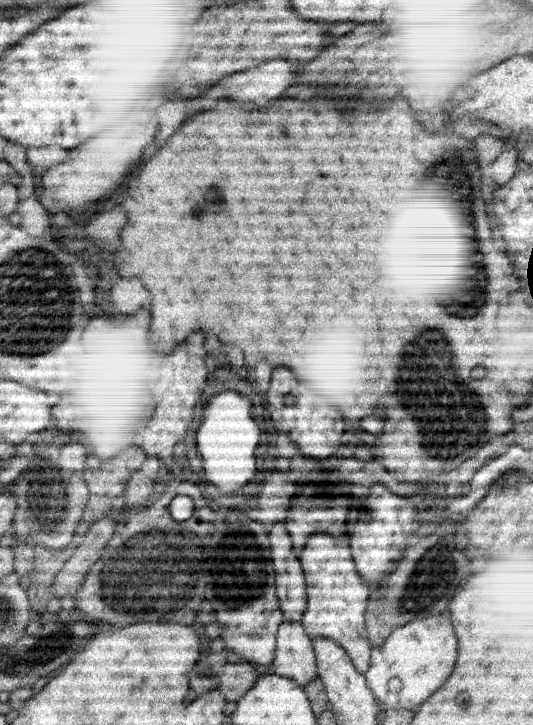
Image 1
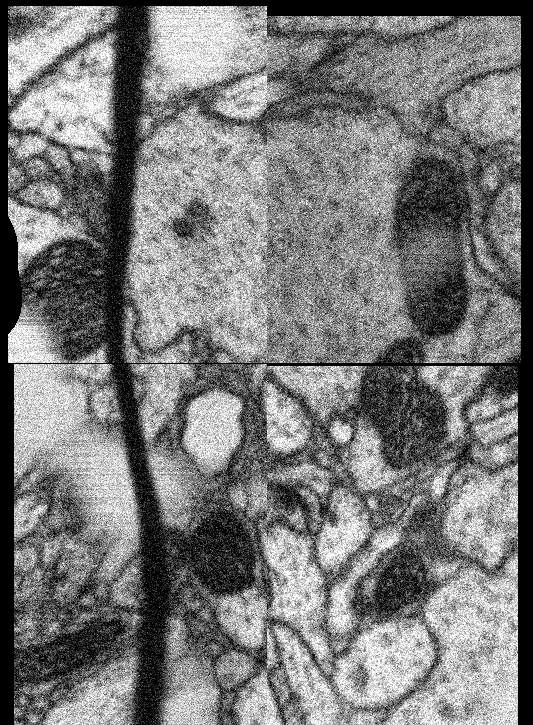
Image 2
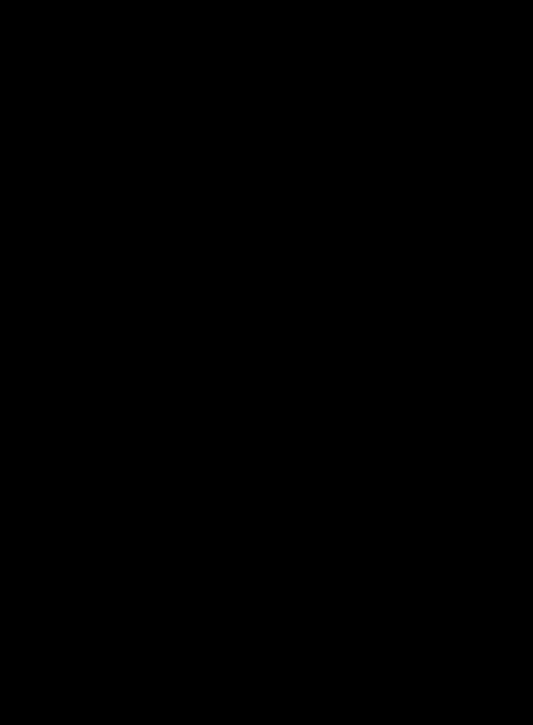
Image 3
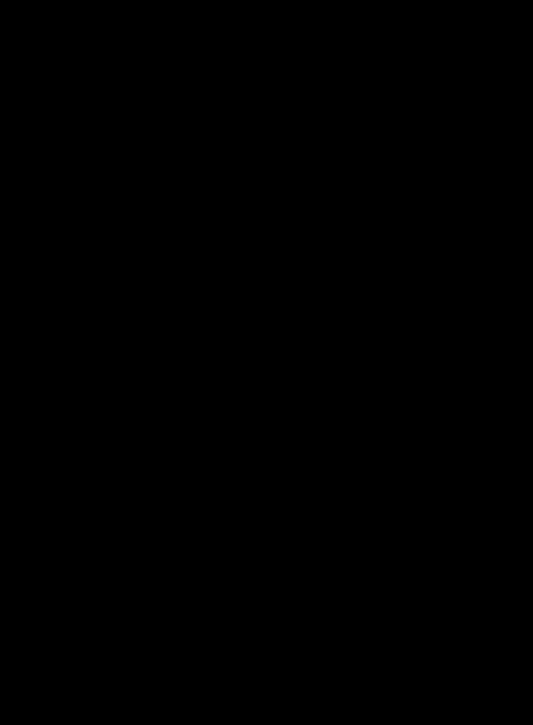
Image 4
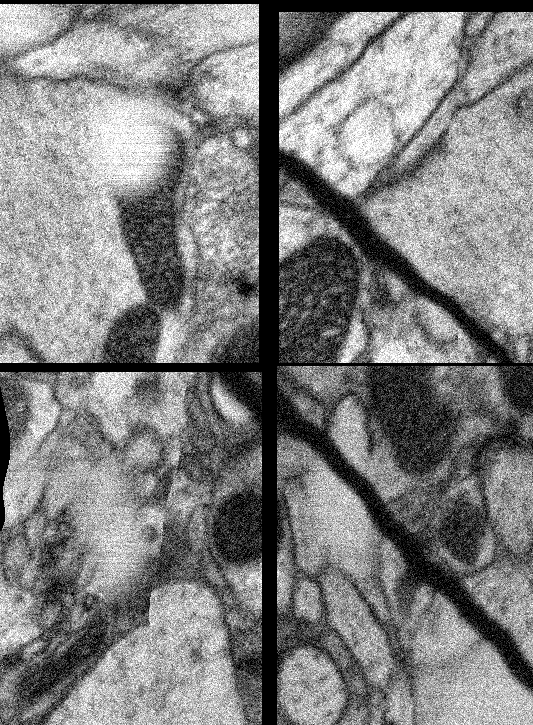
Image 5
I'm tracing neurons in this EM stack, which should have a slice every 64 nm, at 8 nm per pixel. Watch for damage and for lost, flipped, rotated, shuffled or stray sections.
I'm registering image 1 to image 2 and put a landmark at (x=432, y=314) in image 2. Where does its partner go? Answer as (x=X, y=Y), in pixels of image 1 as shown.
(x=453, y=298)

